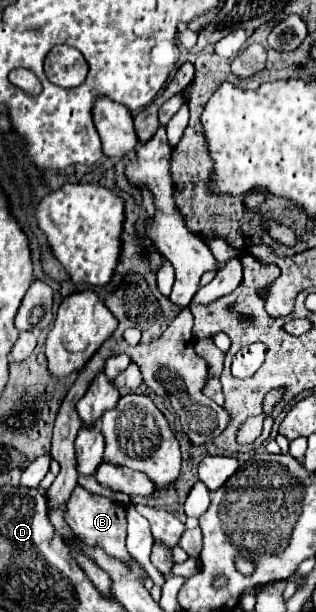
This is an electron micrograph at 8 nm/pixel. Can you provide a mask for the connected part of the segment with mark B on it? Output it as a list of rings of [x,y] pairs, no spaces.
[[[76,485],[70,499],[64,505],[64,519],[68,527],[88,545],[102,547],[108,555],[122,561],[130,557],[126,551],[126,507],[122,507],[120,503],[114,503],[112,499],[102,497],[102,495],[94,495],[86,491],[84,487]]]

